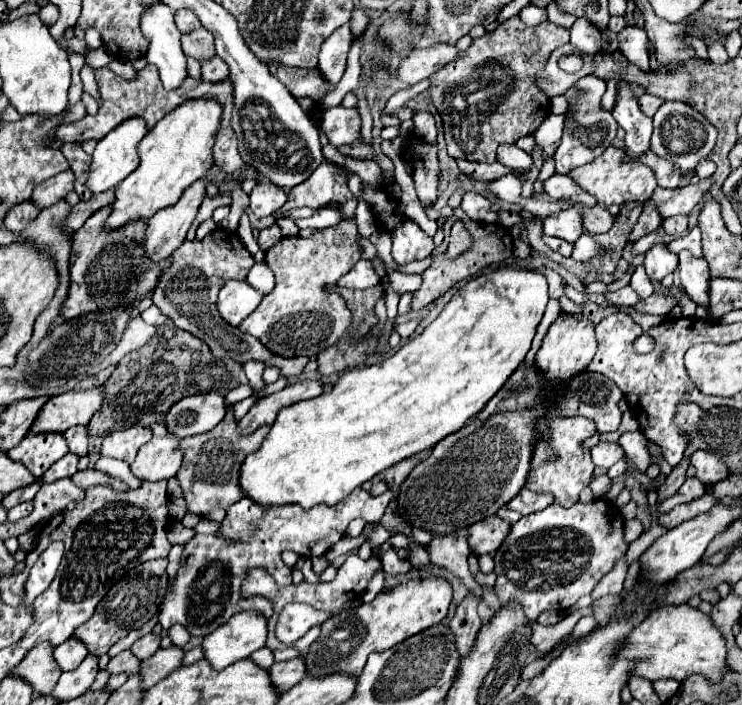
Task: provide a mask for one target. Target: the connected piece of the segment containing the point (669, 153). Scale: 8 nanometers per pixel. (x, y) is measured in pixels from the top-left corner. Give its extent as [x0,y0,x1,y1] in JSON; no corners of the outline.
[651,102,719,174]

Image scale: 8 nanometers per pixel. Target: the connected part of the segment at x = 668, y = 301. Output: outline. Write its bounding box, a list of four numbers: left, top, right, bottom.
[633,292,677,316]

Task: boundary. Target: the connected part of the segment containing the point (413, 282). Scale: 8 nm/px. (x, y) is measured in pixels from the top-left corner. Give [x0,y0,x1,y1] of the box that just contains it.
[385,266,421,294]

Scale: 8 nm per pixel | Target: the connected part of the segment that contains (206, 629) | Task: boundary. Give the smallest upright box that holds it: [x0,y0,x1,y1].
[159,488,389,636]

